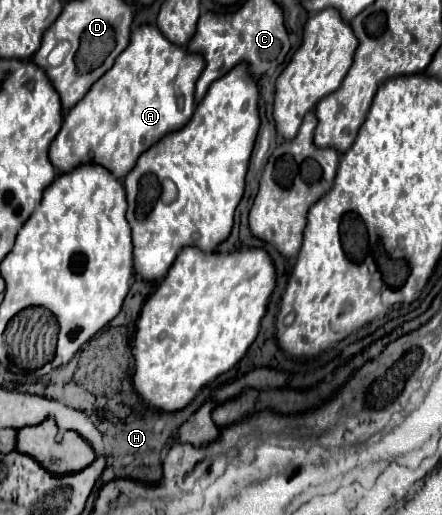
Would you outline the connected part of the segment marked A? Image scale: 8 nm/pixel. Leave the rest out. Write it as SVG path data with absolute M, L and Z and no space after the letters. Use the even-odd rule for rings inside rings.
M143 24L131 32L129 46L117 56L113 68L105 72L105 76L91 86L91 90L75 104L69 112L65 112L63 126L55 136L49 158L59 172L69 172L83 162L97 162L109 168L115 176L125 178L127 172L135 166L135 160L141 152L155 144L169 130L181 128L187 124L195 110L195 82L205 68L205 60L201 54L187 52L185 46L177 46L169 42L163 32L155 24ZM183 96L185 104L179 110L177 98Z

